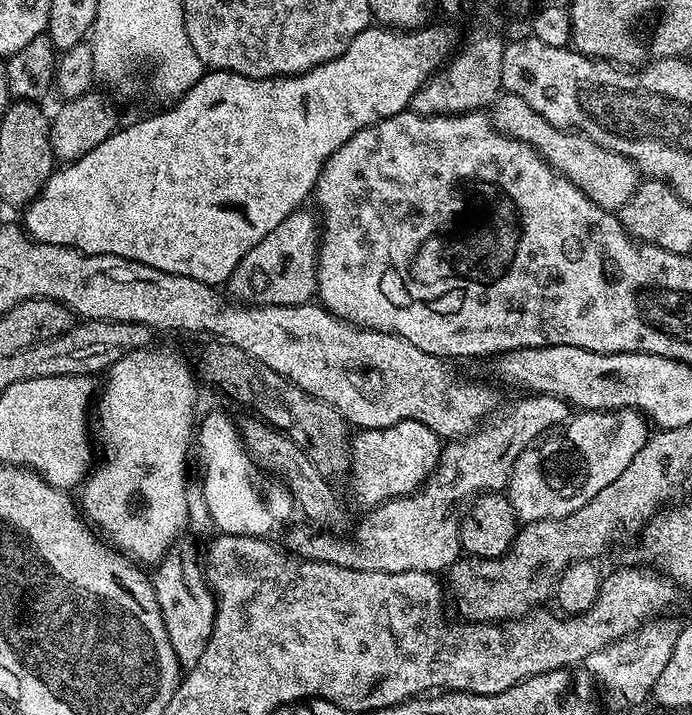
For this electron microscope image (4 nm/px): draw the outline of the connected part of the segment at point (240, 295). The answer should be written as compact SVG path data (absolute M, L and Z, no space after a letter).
M304 211L291 212L240 259L232 277L226 281L237 301L249 306L294 306L309 303L317 295L316 257L320 250L322 228L313 213L312 217Z

